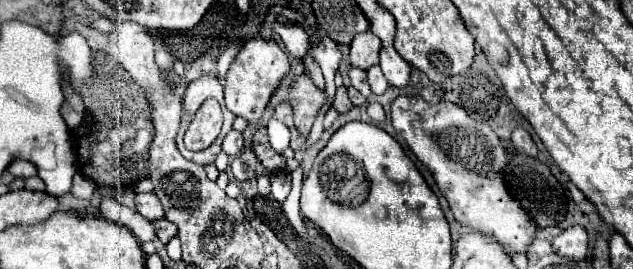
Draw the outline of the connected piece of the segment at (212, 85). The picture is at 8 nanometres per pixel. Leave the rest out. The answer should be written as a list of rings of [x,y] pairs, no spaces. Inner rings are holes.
[[[206,74],[206,76],[202,76],[202,78],[188,84],[188,90],[186,90],[186,96],[184,96],[184,118],[182,118],[182,126],[180,126],[180,132],[178,132],[180,138],[184,138],[184,132],[186,132],[188,124],[192,122],[194,112],[208,98],[224,100],[222,84],[216,80],[214,74]]]

